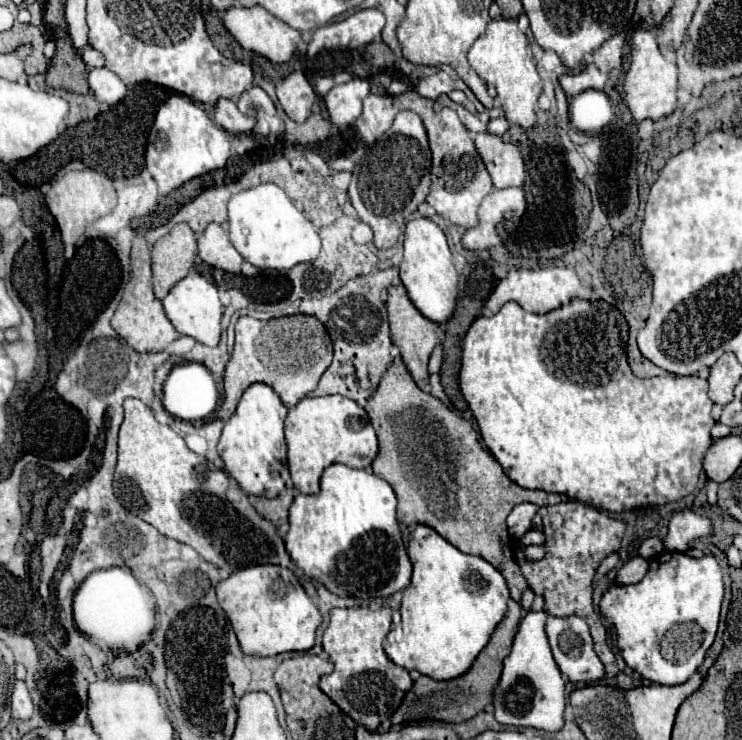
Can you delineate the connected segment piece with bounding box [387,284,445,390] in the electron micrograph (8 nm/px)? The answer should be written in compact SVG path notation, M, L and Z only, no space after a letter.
M399 284L399 286L391 286L389 288L389 298L387 298L387 312L389 312L389 324L391 324L391 338L393 344L399 346L401 350L401 358L407 364L415 384L423 390L429 382L429 374L427 374L427 362L429 356L433 352L433 348L437 344L441 344L445 340L445 332L439 328L439 324L431 322L429 318L425 318L409 300L407 290Z

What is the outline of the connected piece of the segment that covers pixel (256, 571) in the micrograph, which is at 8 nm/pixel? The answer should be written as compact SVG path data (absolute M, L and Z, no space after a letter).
M265 564L233 572L217 584L217 600L225 610L241 650L247 656L277 656L283 652L307 652L315 644L321 612L305 594L295 574L287 568Z

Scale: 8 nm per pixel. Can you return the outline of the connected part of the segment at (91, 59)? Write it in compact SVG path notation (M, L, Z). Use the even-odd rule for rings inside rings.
M87 46L81 56L83 56L83 60L85 60L85 64L87 64L89 68L103 68L103 64L105 64L103 56L101 56L95 48L91 48L91 46Z

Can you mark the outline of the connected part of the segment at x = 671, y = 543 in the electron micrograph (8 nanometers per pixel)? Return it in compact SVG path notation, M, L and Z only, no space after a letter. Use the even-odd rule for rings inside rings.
M691 510L677 512L669 522L669 532L663 540L663 546L667 550L685 552L689 548L689 542L695 538L711 536L713 534L713 522L707 516L699 516Z

